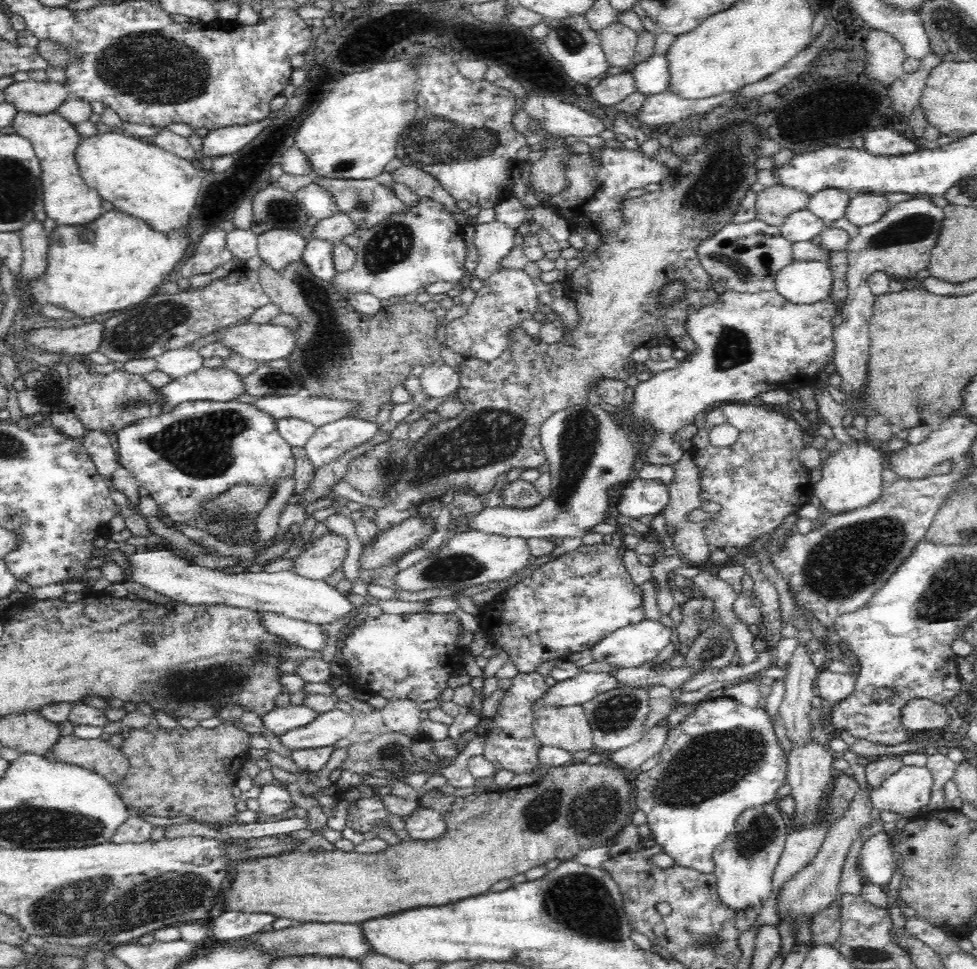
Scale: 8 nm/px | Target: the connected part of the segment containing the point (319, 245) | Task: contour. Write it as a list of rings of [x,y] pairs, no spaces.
[[[314,237],[306,244],[302,259],[310,266],[310,271],[321,279],[330,281],[340,277],[334,266],[334,246],[330,239]]]

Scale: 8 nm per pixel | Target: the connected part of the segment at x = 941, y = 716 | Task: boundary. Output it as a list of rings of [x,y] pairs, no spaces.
[[[908,698],[899,709],[901,725],[909,732],[947,728],[948,714],[943,706],[928,698]]]

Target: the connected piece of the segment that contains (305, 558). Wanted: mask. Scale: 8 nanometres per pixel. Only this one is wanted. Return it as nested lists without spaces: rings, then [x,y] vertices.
[[[329,534],[322,536],[318,540],[314,540],[312,546],[308,546],[304,554],[300,554],[295,560],[296,574],[306,576],[312,580],[326,579],[336,569],[342,567],[342,564],[347,556],[348,542],[344,537],[337,538],[335,534]]]

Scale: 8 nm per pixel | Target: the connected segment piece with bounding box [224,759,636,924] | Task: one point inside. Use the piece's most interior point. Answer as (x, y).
(490, 836)

